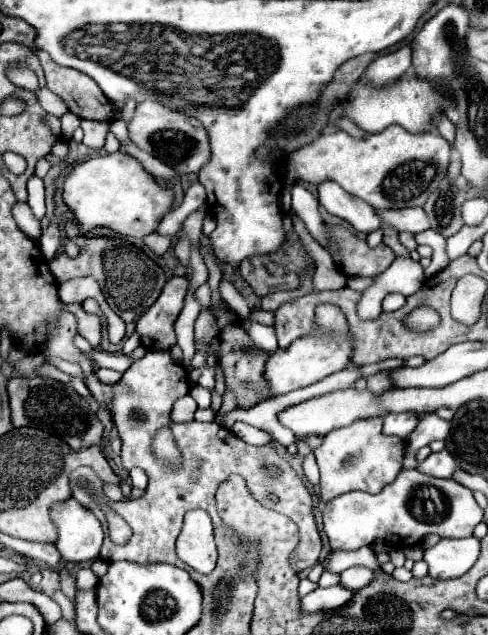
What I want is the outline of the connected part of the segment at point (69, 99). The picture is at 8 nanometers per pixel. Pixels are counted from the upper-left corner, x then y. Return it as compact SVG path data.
M38 51L38 59L44 69L48 89L62 97L74 115L96 121L112 121L116 117L114 105L88 75L70 67L60 67L42 51Z

